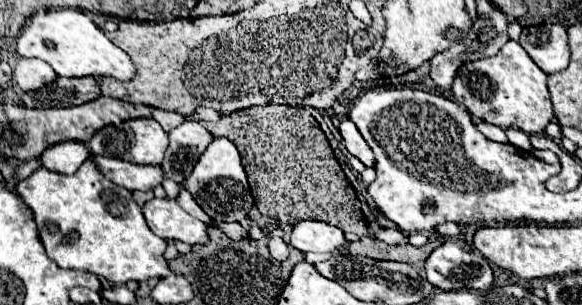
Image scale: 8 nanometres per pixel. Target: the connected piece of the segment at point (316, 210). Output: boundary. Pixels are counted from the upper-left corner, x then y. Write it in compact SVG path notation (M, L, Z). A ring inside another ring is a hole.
M278 104L254 106L222 116L218 122L204 122L204 128L214 138L228 138L238 148L242 156L242 166L248 174L252 196L262 216L288 224L296 224L300 220L322 220L338 226L344 232L356 232L360 240L349 244L351 256L406 262L414 266L422 278L426 276L424 262L430 252L441 244L440 240L434 239L420 248L414 248L409 243L391 246L380 242L375 236L369 236L367 222L362 220L356 192L346 180L338 160L334 158L320 124L306 108Z

